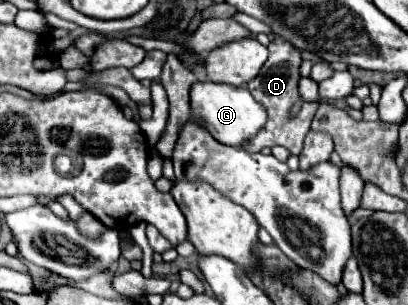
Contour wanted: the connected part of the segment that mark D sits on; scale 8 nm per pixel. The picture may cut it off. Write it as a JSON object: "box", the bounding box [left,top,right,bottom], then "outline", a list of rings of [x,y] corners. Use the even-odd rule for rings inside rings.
{"box":[242,37,318,155],"outline":[[[276,37],[270,45],[268,45],[268,61],[266,61],[266,67],[262,67],[262,71],[254,77],[254,81],[248,83],[248,89],[250,93],[254,95],[254,99],[258,103],[262,103],[268,111],[268,121],[266,125],[258,131],[258,135],[254,139],[250,139],[248,143],[242,145],[242,149],[246,151],[260,151],[262,147],[274,147],[274,145],[282,145],[286,147],[290,153],[298,155],[304,147],[304,137],[308,135],[310,131],[310,123],[314,119],[314,113],[318,109],[318,101],[310,103],[310,101],[302,101],[300,97],[300,91],[298,91],[298,81],[300,81],[300,63],[302,63],[302,55],[300,51],[290,45],[288,41]],[[302,101],[302,109],[300,109],[300,115],[296,119],[288,119],[288,111],[294,103]]]}

